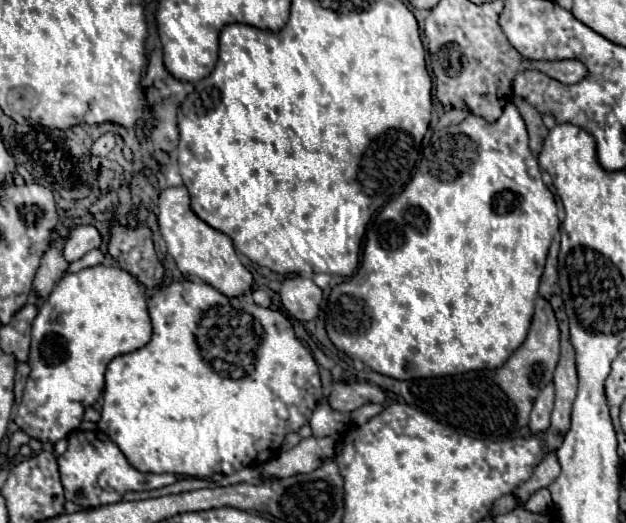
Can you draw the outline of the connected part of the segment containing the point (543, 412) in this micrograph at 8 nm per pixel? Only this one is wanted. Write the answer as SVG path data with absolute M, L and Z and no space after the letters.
M547 384L533 402L533 412L529 422L529 428L533 434L545 432L549 428L551 412L553 412L553 384Z

